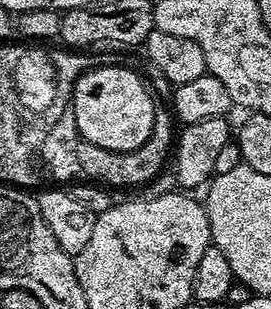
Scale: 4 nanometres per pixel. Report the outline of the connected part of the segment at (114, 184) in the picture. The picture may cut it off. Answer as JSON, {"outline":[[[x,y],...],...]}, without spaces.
{"outline":[[[155,108],[152,135],[148,135],[148,139],[144,139],[144,143],[140,147],[136,147],[136,151],[128,151],[127,153],[108,151],[104,147],[96,147],[96,143],[79,140],[78,158],[82,168],[81,176],[87,182],[109,187],[114,191],[117,189],[134,189],[137,185],[146,185],[149,181],[156,180],[161,175],[162,168],[165,165],[167,168],[172,157],[172,150],[176,144],[174,125],[176,126],[176,121],[169,108]]]}

